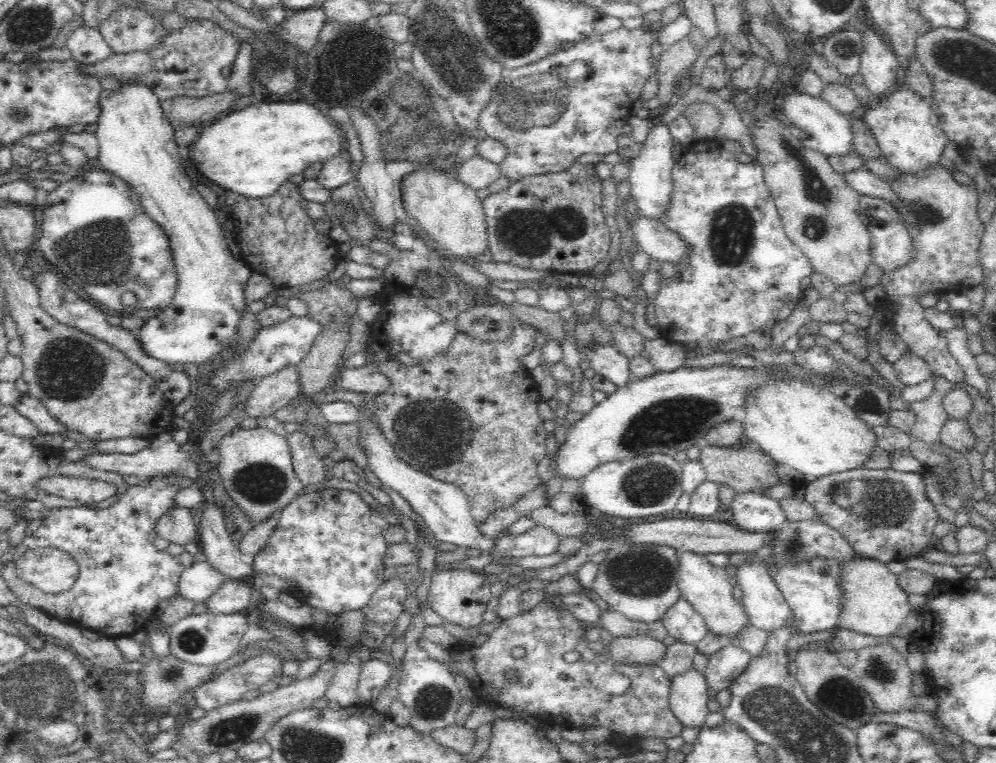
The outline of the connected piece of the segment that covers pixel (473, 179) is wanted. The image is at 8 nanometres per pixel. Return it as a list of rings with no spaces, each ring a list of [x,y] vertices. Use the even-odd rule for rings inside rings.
[[[478,154],[461,162],[455,170],[460,174],[461,181],[475,191],[487,188],[502,175],[498,164],[486,160]]]

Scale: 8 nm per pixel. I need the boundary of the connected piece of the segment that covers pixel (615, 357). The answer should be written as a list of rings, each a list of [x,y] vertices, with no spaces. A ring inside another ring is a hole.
[[[586,346],[582,354],[582,359],[590,362],[590,366],[597,374],[601,374],[618,386],[625,385],[633,379],[630,372],[630,358],[616,348],[598,347],[591,350]]]

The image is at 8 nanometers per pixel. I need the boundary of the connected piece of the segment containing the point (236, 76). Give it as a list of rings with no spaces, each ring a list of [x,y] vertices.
[[[238,40],[238,52],[232,64],[230,64],[230,77],[228,78],[227,90],[229,94],[237,96],[232,100],[232,106],[228,106],[223,114],[231,113],[259,102],[260,95],[252,91],[250,87],[251,76],[251,49],[245,40]]]

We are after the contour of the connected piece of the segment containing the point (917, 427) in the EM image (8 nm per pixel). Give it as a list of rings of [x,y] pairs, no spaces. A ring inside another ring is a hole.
[[[942,377],[936,378],[933,391],[924,400],[906,402],[906,409],[916,415],[911,436],[927,442],[928,445],[941,443],[942,425],[947,422],[947,414],[943,405],[943,398],[956,386]]]

